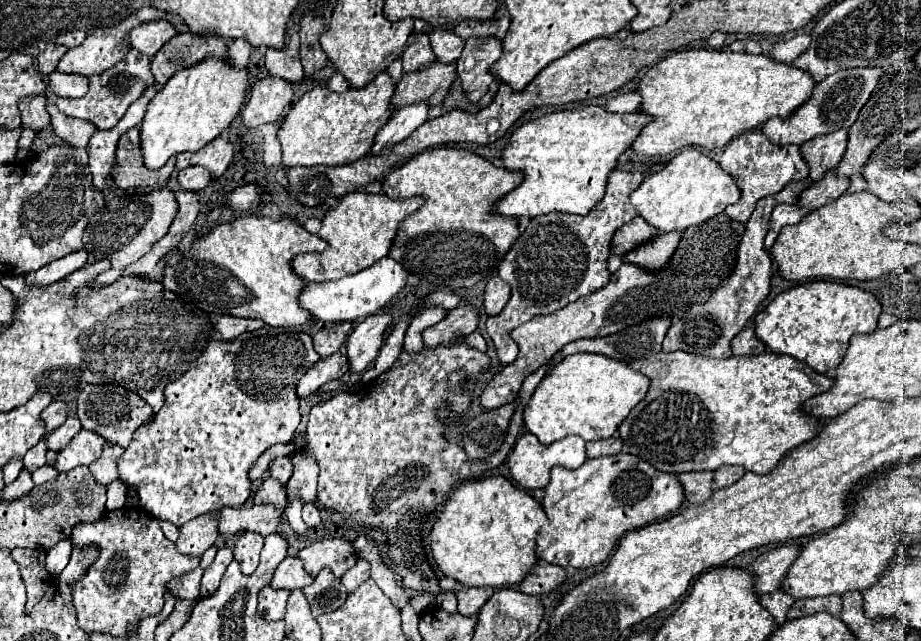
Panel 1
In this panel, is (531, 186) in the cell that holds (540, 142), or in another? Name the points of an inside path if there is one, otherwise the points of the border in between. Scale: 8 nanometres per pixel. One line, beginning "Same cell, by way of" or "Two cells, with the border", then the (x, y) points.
Same cell, by way of (544, 187)

